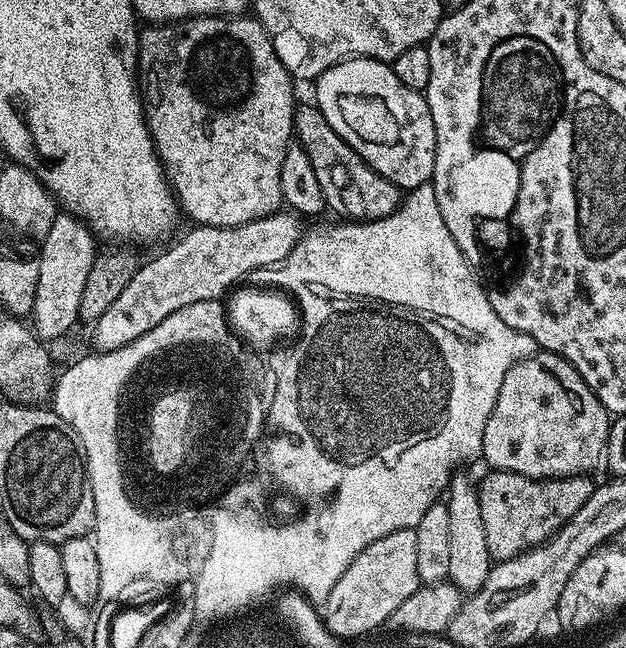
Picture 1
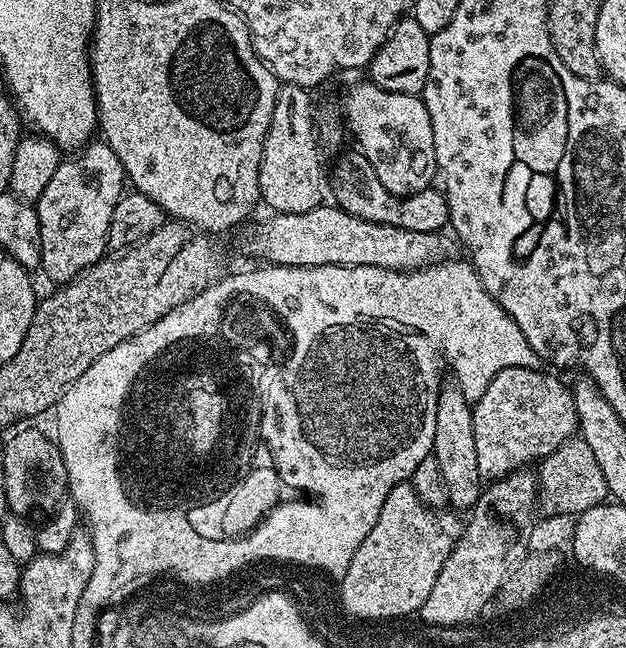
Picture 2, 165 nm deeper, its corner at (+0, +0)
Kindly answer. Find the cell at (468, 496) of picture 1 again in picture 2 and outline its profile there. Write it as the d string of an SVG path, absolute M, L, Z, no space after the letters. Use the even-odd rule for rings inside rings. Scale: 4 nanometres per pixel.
M455 382L445 383L440 390L438 410L434 424L434 446L432 454L446 478L448 502L453 509L470 510L478 502L482 491L482 477L478 470L478 454L474 450L473 405L463 388Z

